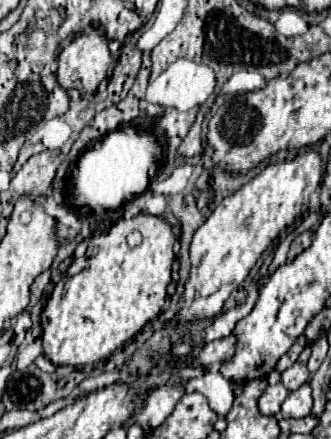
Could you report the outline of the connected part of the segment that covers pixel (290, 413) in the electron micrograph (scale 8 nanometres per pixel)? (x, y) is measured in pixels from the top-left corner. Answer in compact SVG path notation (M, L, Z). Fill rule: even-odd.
M304 383L300 389L290 391L282 403L282 417L306 417L312 409L312 389L310 383Z

